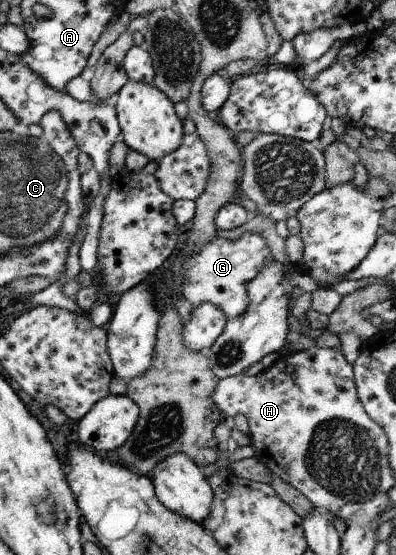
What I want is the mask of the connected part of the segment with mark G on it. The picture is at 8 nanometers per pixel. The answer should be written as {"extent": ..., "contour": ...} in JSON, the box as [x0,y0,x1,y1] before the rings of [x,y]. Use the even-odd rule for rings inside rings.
{"extent":[182,233,275,320],"contour":[[[255,233],[244,234],[235,241],[228,241],[217,236],[211,244],[204,245],[201,252],[192,253],[187,258],[187,263],[182,269],[184,272],[182,296],[189,300],[193,307],[213,303],[213,306],[223,311],[227,320],[237,318],[248,307],[247,283],[257,276],[263,265],[275,261],[275,258],[266,240]]]}

